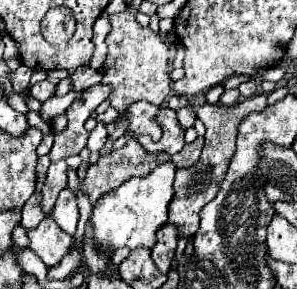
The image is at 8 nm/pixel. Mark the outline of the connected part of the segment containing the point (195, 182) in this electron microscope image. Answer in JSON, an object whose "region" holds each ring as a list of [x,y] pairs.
{"region":[[[267,94],[251,96],[251,98],[247,98],[247,100],[239,102],[239,104],[233,104],[233,106],[203,104],[203,106],[197,108],[197,118],[206,127],[203,152],[201,152],[201,158],[199,158],[199,162],[195,166],[191,166],[187,170],[181,168],[179,174],[175,176],[175,198],[173,198],[171,206],[169,206],[169,222],[177,226],[181,236],[193,236],[195,234],[195,230],[199,228],[199,212],[201,212],[201,208],[215,198],[219,182],[223,180],[223,174],[227,172],[231,154],[235,152],[235,130],[237,130],[239,122],[247,114],[261,112],[265,108],[267,108]]]}

